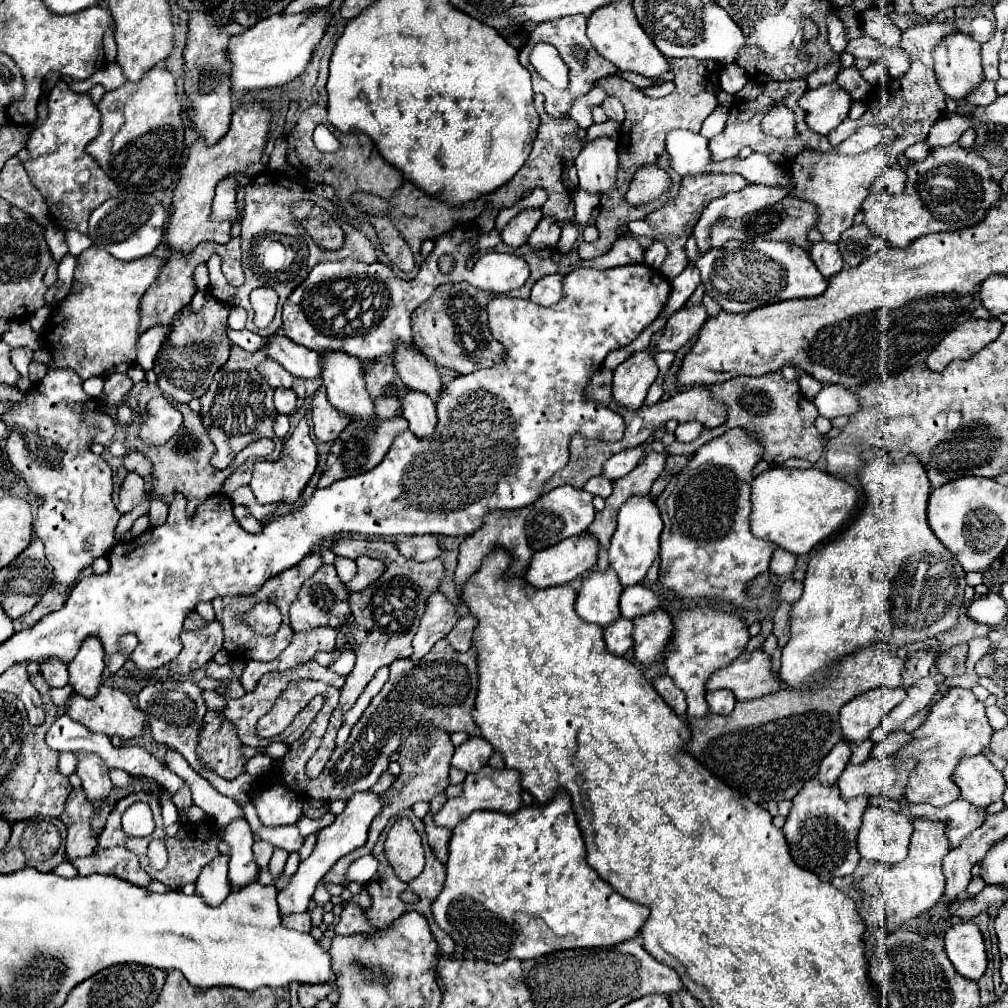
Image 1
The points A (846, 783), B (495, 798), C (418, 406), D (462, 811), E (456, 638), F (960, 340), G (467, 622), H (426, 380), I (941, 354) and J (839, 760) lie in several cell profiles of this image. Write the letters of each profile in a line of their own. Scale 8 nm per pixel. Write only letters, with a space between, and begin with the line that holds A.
A
B D
C
E G
F I
H
J

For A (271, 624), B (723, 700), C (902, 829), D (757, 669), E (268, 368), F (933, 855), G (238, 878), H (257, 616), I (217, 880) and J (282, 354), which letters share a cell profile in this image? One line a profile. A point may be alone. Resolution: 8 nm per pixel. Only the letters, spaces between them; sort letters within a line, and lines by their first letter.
A H
B
C
D
E
F
G
I
J

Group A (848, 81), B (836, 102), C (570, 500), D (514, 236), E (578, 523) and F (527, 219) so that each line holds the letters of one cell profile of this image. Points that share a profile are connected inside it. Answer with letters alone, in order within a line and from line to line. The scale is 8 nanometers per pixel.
A
B
C E
D F

